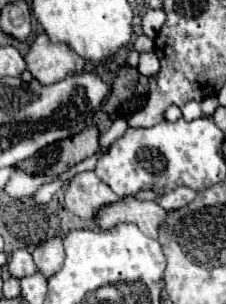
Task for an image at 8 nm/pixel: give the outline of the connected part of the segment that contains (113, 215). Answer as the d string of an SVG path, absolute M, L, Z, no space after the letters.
M125 195L117 203L109 203L95 211L95 221L101 229L111 229L119 221L135 223L149 237L157 237L157 227L163 223L167 211L157 201L139 201L133 195Z

